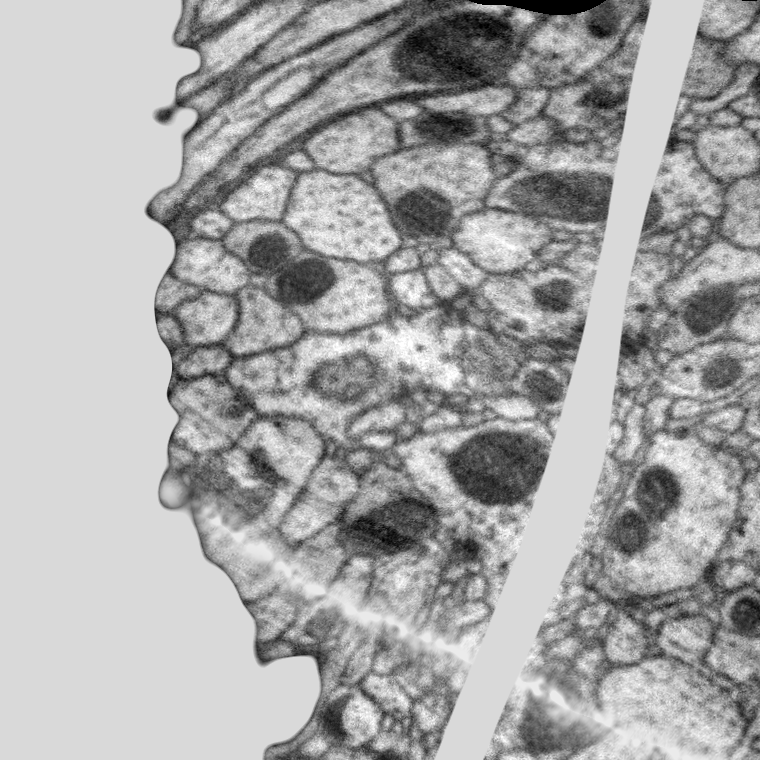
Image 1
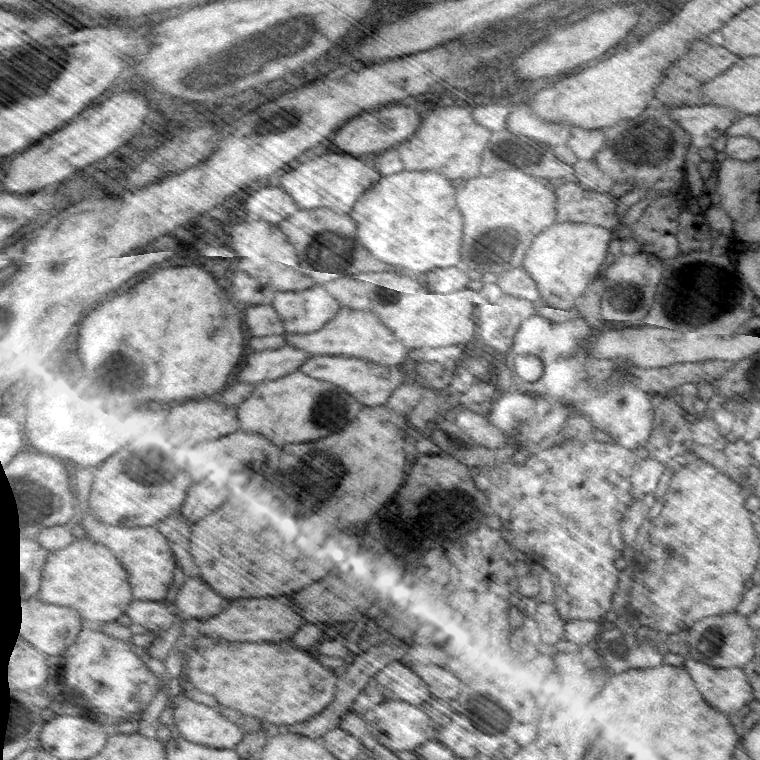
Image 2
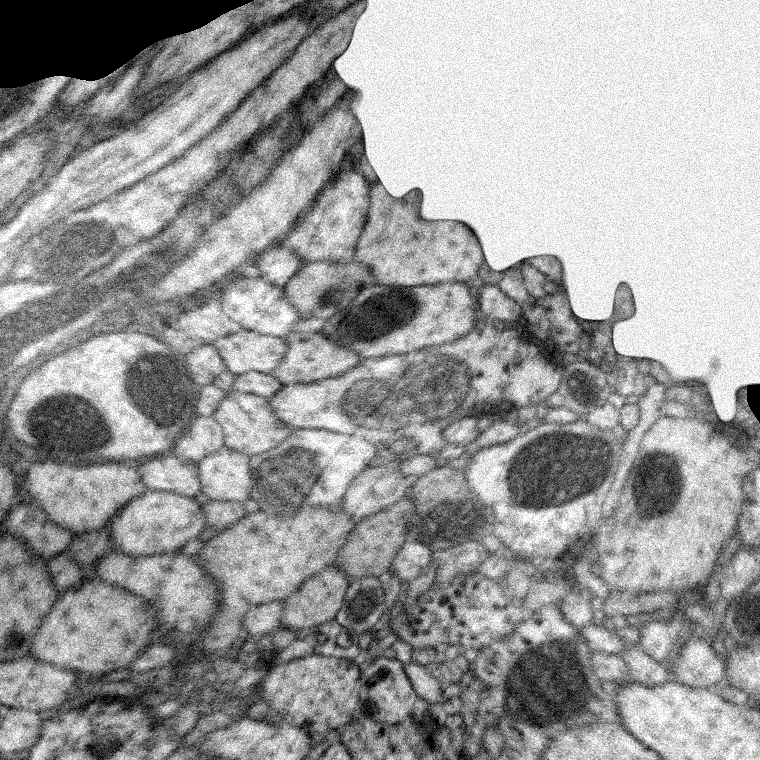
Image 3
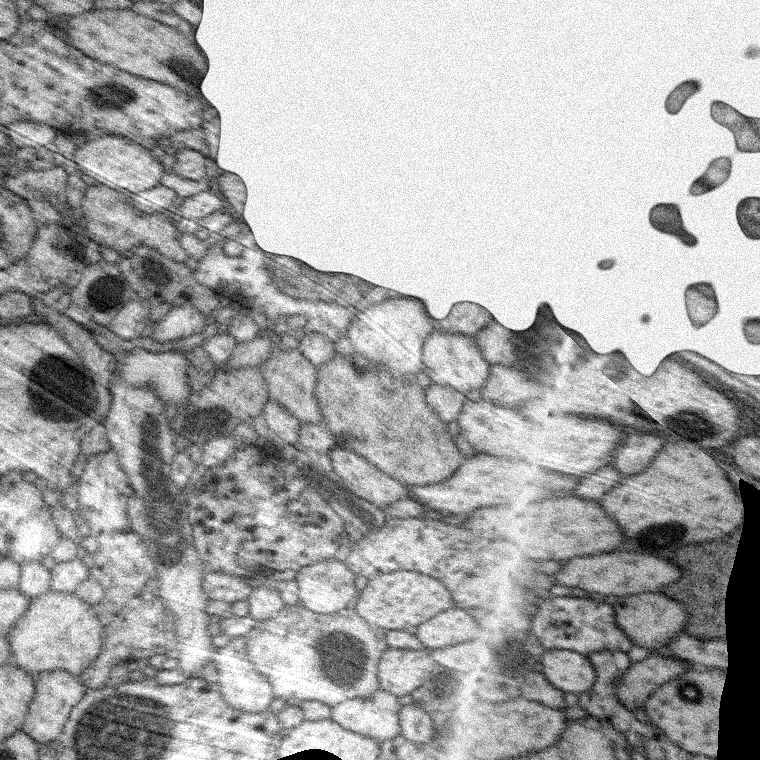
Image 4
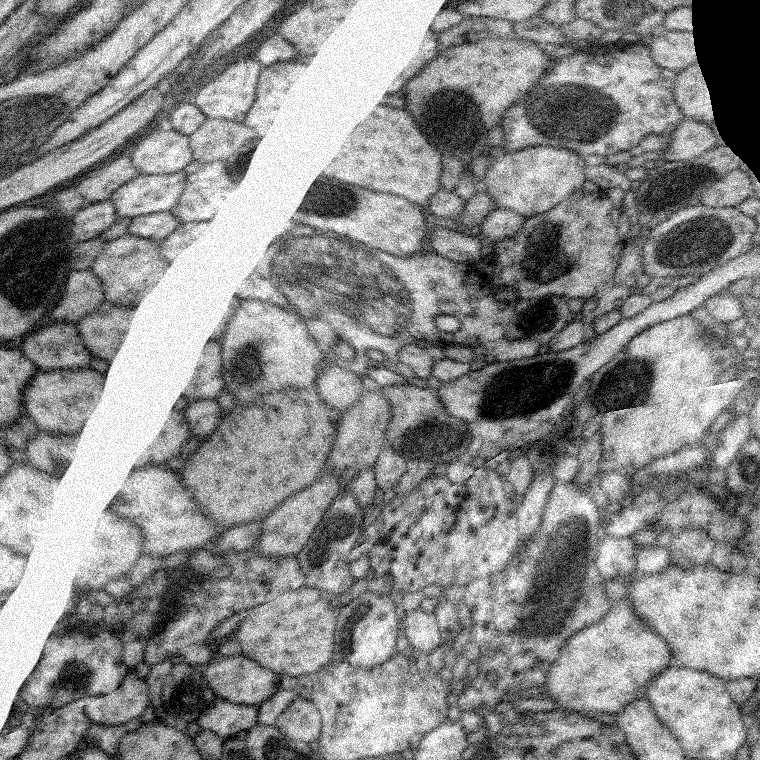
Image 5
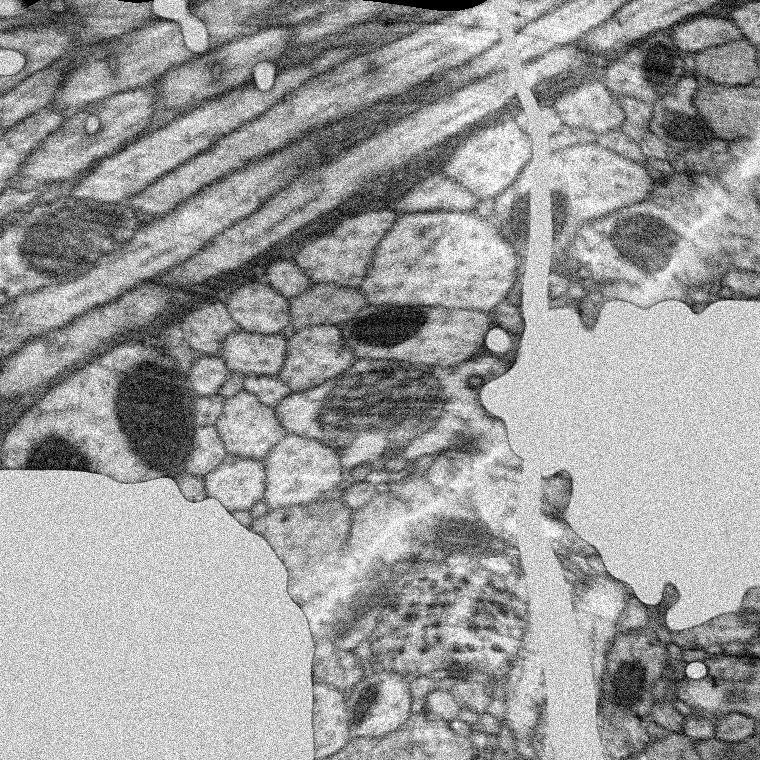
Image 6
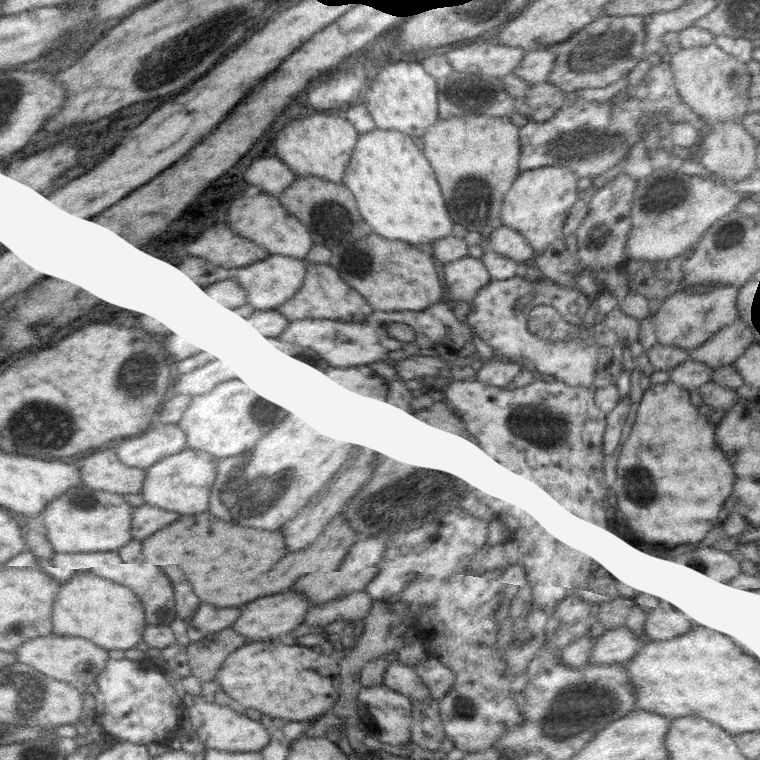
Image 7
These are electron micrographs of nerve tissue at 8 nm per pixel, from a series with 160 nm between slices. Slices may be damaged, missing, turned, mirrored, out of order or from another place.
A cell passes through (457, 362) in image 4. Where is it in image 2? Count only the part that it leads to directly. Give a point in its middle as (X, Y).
(237, 467)

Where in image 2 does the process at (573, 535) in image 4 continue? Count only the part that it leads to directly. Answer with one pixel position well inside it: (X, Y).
(85, 576)

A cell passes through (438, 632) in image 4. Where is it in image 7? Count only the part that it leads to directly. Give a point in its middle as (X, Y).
(220, 728)

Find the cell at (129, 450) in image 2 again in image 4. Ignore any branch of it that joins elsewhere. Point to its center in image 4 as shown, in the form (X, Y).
(499, 432)

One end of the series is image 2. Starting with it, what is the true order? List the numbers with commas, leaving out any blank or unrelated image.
2, 7, 1, 3, 5, 6, 4

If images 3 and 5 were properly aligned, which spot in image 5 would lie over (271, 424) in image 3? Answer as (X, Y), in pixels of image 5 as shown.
(153, 272)

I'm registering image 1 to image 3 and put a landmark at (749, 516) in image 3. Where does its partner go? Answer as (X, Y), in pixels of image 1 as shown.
(748, 528)

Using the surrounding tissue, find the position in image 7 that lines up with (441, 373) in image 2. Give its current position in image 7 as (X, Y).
(410, 337)

